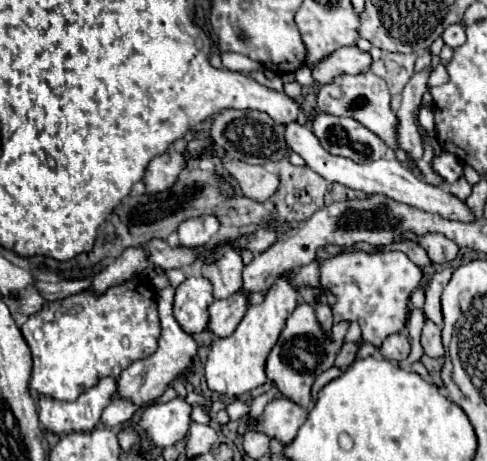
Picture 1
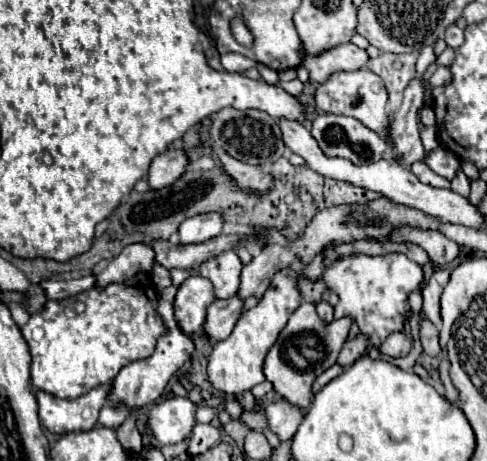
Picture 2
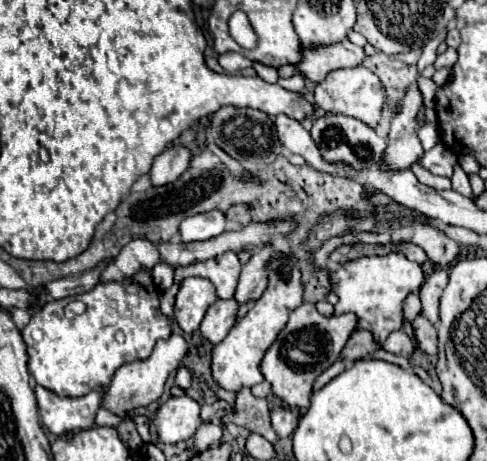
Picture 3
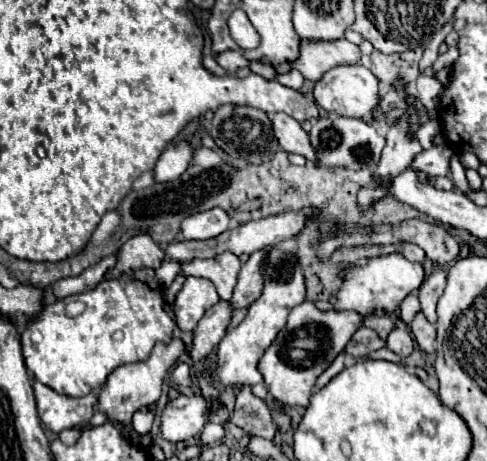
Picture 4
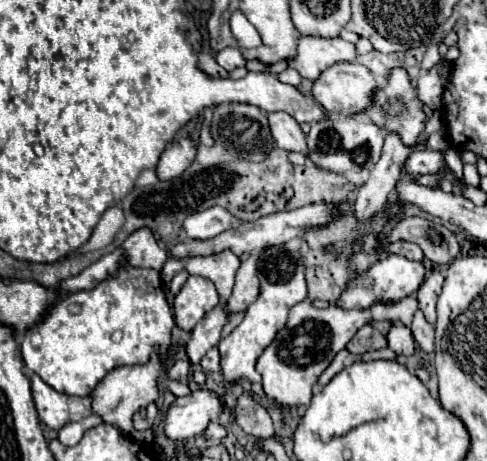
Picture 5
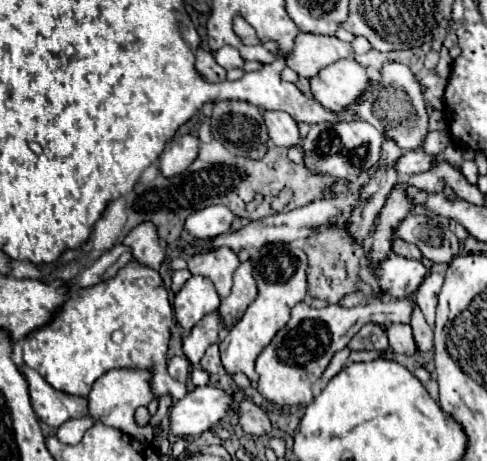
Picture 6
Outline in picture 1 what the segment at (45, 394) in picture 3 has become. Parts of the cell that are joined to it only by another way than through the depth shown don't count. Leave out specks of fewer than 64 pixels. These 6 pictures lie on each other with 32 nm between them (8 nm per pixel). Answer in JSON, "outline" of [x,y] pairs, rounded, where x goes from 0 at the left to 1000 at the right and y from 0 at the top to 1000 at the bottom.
{"outline":[[[205,824],[152,872],[127,872],[103,859],[78,859],[78,902],[94,933],[111,941],[185,937],[205,920],[209,889],[226,876],[238,850],[238,824]]]}

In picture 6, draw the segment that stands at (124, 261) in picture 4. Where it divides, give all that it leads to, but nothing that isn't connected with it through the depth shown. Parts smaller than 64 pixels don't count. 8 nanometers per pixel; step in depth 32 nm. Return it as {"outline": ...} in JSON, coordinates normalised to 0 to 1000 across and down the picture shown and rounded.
{"outline":[[[296,482],[296,486],[283,486],[279,495],[271,495],[263,503],[263,512],[255,516],[255,529],[267,534],[271,555],[283,573],[296,573],[308,581],[329,581],[329,573],[337,564],[337,542],[329,538],[324,499],[312,482]]]}

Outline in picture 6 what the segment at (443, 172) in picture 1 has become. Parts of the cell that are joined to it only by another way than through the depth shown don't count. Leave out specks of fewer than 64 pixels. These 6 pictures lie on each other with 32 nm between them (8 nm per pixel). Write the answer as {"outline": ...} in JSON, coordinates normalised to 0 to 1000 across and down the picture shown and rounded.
{"outline":[[[858,325],[858,330],[830,330],[813,351],[809,351],[809,369],[817,377],[821,390],[834,390],[838,382],[846,377],[858,377],[858,373],[871,373],[887,360],[895,338],[887,334],[875,334],[871,325]]]}

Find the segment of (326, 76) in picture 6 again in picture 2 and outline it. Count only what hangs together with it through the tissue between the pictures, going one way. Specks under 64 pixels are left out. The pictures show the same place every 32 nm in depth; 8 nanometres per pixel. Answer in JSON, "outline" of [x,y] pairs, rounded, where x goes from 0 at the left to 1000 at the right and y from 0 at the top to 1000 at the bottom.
{"outline":[[[739,148],[727,156],[686,156],[665,182],[653,187],[649,195],[649,230],[674,247],[702,247],[702,252],[723,252],[764,278],[768,286],[780,286],[797,273],[797,256],[789,247],[797,204],[789,191],[789,178],[756,148]]]}

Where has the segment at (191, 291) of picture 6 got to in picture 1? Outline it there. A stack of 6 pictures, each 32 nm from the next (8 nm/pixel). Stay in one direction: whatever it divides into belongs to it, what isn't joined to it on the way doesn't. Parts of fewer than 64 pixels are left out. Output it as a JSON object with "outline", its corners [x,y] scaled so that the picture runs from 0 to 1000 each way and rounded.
{"outline":[[[390,599],[361,625],[357,690],[378,720],[407,725],[427,703],[427,664],[435,655],[435,616],[415,599]]]}

